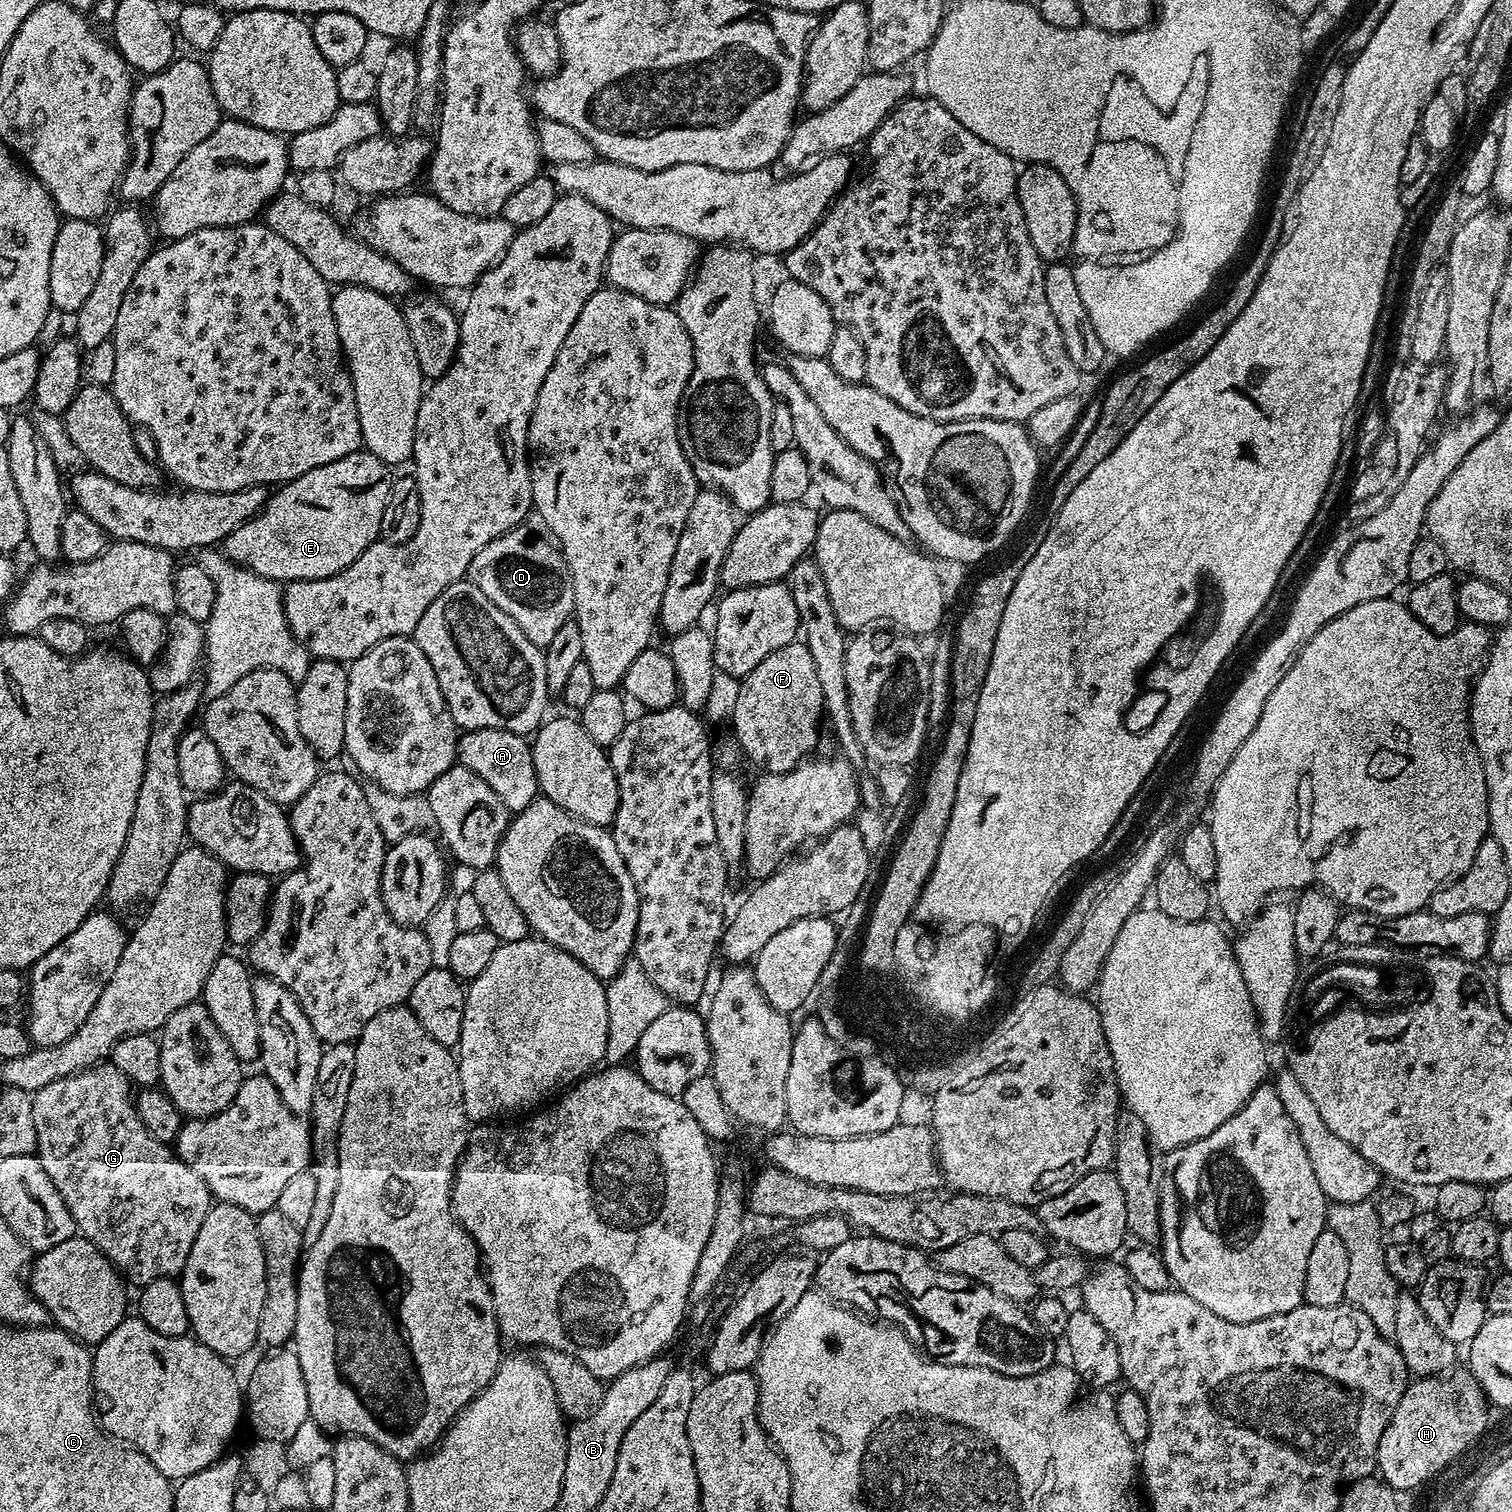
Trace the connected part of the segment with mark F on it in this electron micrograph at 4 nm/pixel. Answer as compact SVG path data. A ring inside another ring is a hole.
M793 642L766 654L750 674L740 681L736 692L736 701L732 704L732 728L736 731L736 740L740 748L764 772L788 772L809 759L817 751L816 743L820 740L820 720L825 719L822 685L818 682L818 670L810 650L802 642Z

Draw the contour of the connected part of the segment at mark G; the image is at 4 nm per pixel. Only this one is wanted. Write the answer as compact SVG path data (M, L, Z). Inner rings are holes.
M102 1062L102 1070L97 1070L95 1066L84 1068L80 1071L84 1078L76 1078L76 1084L60 1084L59 1082L50 1082L46 1086L46 1100L32 1100L32 1110L34 1112L34 1130L36 1131L36 1151L35 1155L39 1156L46 1174L50 1174L50 1182L58 1186L58 1194L62 1194L62 1202L66 1202L66 1210L76 1223L76 1231L79 1235L84 1236L104 1255L117 1272L128 1276L136 1283L136 1286L143 1286L163 1280L165 1278L179 1277L180 1272L186 1266L186 1258L190 1254L190 1246L194 1246L194 1238L198 1238L198 1230L206 1218L206 1214L212 1209L214 1197L211 1190L206 1186L186 1162L182 1162L180 1157L169 1145L158 1142L142 1126L142 1118L138 1118L136 1105L134 1103L134 1085L131 1080L122 1074L111 1062Z

